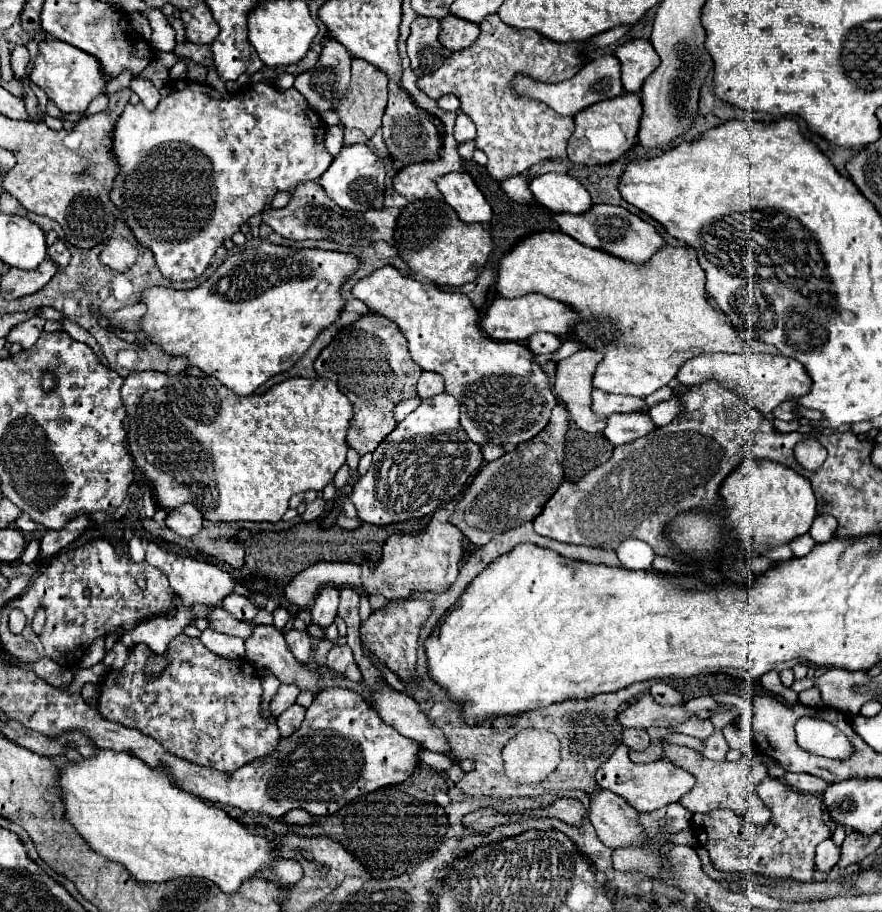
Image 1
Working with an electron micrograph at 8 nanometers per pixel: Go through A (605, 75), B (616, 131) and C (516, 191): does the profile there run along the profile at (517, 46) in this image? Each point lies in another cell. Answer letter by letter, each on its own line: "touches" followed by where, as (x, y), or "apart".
A: touches (545, 82)
B: touches (570, 136)
C: touches (511, 176)

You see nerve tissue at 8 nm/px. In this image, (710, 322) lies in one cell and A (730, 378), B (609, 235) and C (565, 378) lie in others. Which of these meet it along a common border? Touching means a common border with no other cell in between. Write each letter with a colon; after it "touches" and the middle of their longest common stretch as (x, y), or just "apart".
A: touches (709, 353)
B: touches (608, 252)
C: touches (597, 363)

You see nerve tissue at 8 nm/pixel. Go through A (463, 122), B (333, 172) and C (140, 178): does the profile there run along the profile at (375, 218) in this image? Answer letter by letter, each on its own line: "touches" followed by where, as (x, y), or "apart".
A: apart
B: touches (340, 206)
C: touches (304, 181)

